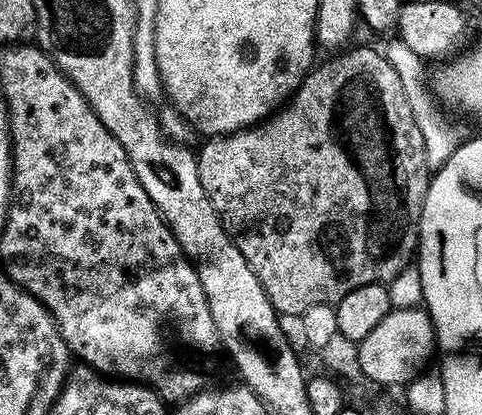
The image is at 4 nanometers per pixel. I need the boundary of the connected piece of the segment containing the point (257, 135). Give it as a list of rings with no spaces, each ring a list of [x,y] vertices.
[[[372,45],[352,46],[333,54],[333,59],[326,60],[321,67],[313,66],[287,102],[271,117],[257,123],[255,127],[243,127],[228,135],[205,138],[200,151],[195,152],[202,189],[206,189],[210,205],[214,205],[214,209],[220,214],[224,232],[232,238],[234,245],[238,245],[238,253],[246,257],[246,265],[250,265],[254,277],[258,277],[258,285],[262,285],[270,305],[284,317],[299,317],[312,305],[340,303],[342,297],[346,297],[350,289],[358,289],[358,285],[388,285],[402,273],[404,267],[413,262],[414,252],[418,247],[420,210],[428,192],[430,178],[430,170],[424,159],[422,133],[413,119],[403,91],[403,82],[399,80],[394,65],[390,65],[386,57],[376,47],[372,48]]]

